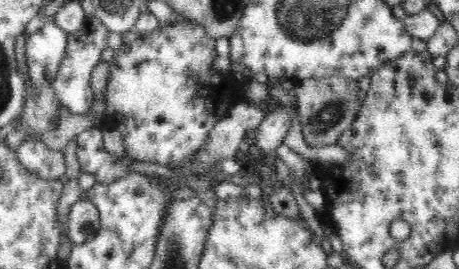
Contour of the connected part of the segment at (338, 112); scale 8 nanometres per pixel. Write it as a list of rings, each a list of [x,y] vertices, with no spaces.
[[[342,75],[302,79],[290,86],[297,98],[297,115],[300,116],[304,139],[312,148],[338,144],[344,132],[352,126],[364,100],[364,98],[358,99],[357,82],[343,78]]]

